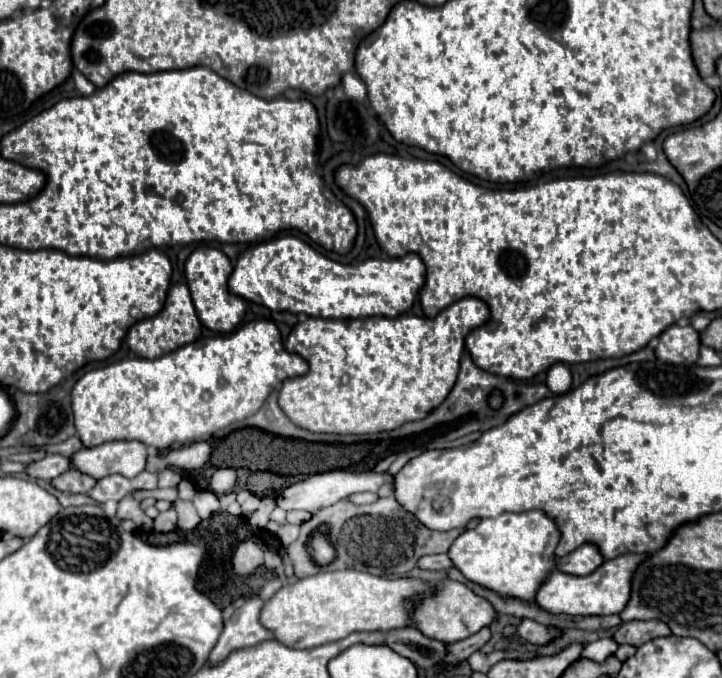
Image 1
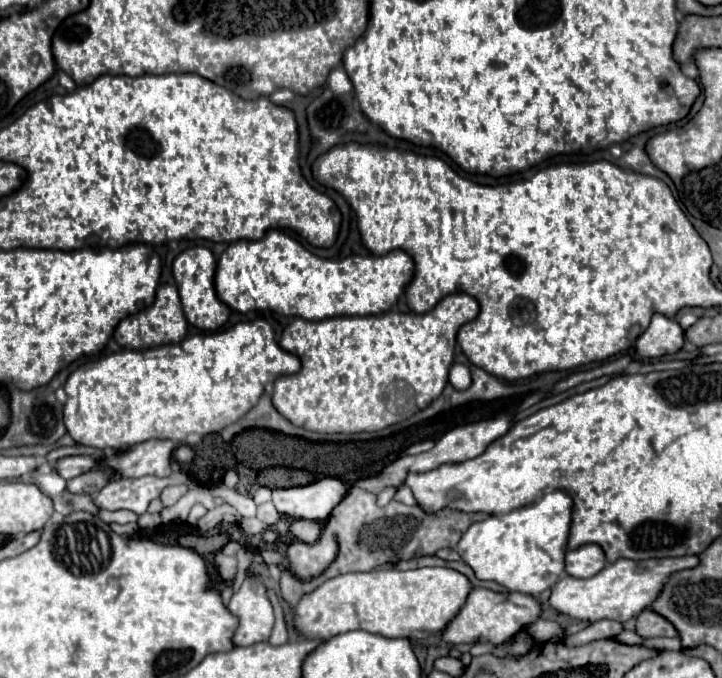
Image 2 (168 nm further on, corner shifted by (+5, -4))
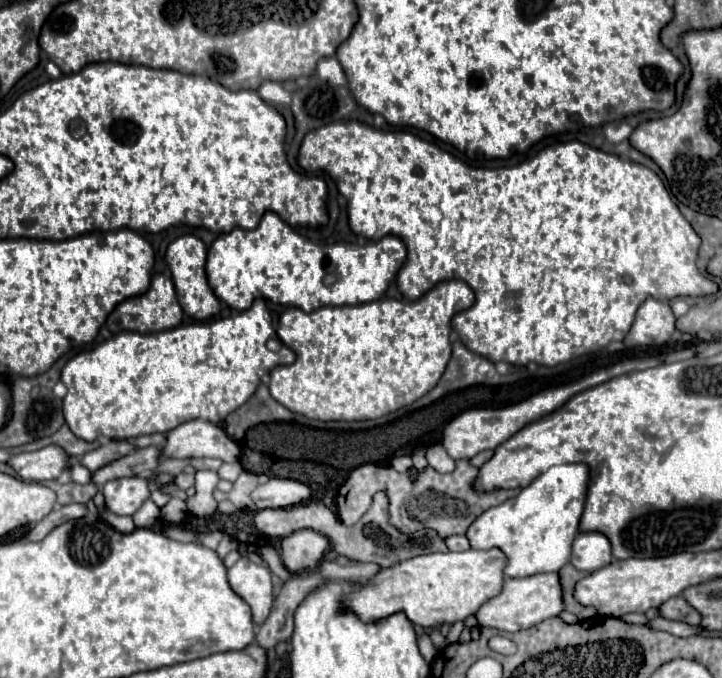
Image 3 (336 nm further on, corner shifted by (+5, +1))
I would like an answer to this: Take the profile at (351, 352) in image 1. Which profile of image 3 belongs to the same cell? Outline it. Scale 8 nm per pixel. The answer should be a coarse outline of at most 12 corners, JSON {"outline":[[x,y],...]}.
{"outline":[[465,281],[287,309],[269,391],[321,421],[411,405],[451,359]]}

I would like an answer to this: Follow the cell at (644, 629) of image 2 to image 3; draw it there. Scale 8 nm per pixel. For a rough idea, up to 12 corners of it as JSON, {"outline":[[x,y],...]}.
{"outline":[[685,597],[661,605],[661,615],[689,625],[701,623],[701,613]]}

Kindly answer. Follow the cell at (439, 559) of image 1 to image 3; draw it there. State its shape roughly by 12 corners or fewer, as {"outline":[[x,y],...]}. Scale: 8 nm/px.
{"outline":[[453,535],[445,541],[451,551],[467,551],[469,539]]}

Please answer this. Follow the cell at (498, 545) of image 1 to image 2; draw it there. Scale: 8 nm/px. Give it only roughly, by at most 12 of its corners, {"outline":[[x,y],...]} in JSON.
{"outline":[[571,504],[469,526],[455,550],[479,580],[539,596],[563,576]]}

